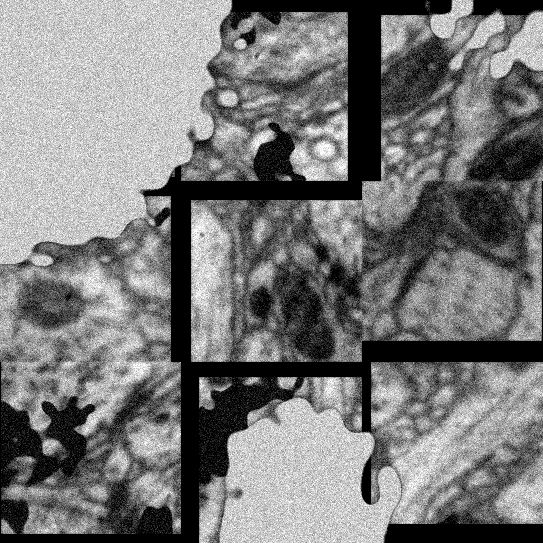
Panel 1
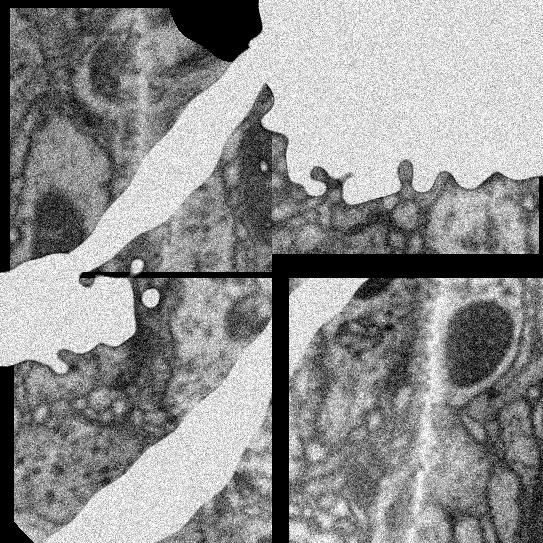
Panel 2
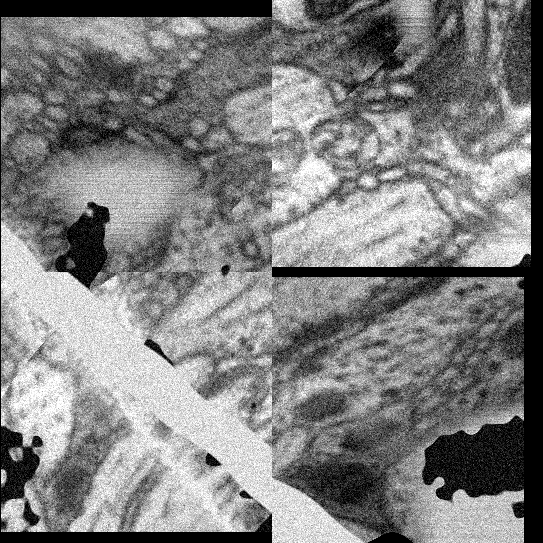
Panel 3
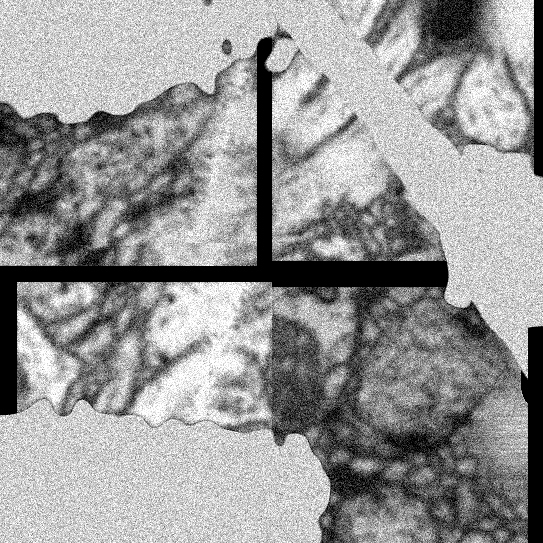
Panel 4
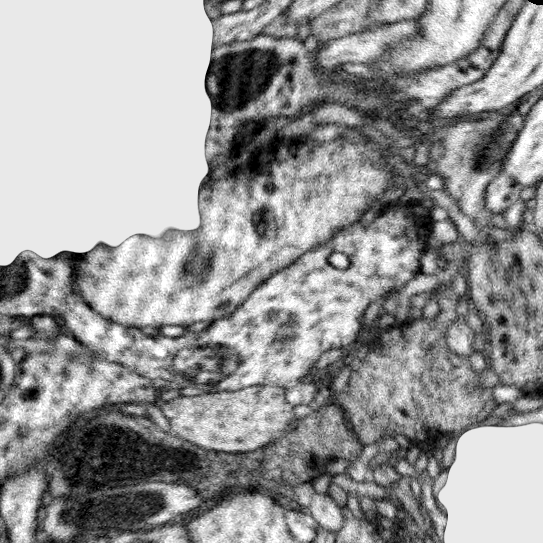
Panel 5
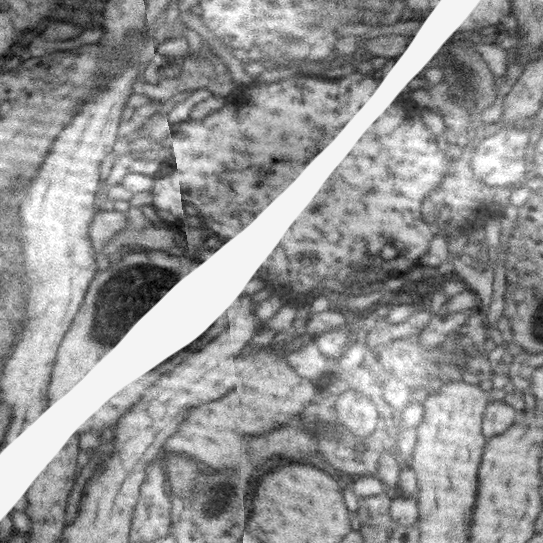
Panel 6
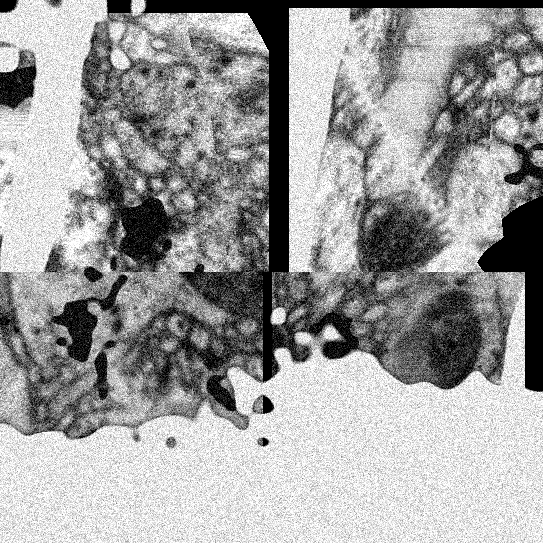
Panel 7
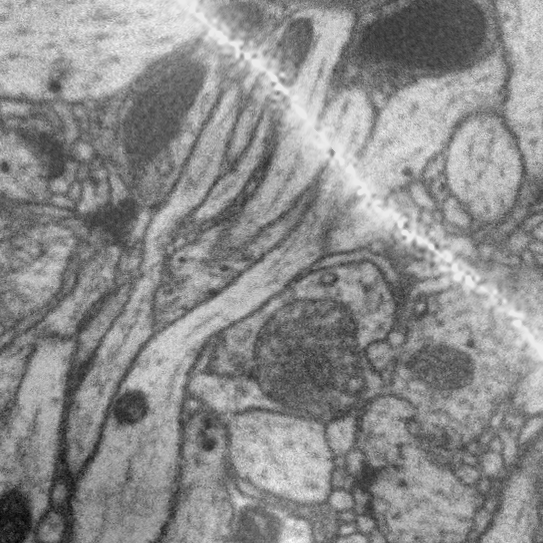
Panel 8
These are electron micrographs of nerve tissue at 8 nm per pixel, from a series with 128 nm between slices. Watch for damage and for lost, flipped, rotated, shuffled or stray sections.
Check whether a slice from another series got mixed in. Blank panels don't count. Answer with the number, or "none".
none

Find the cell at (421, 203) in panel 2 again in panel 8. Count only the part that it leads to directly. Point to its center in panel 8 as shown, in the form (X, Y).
(286, 455)

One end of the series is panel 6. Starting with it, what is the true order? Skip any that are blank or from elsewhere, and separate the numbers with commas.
6, 1, 7, 2, 5, 3, 4, 8

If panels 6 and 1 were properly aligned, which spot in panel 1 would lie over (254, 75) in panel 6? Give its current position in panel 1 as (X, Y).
(119, 440)

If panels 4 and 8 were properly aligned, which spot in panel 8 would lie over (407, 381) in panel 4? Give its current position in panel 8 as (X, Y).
(447, 364)

